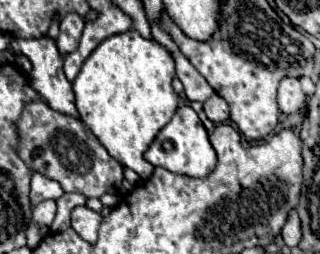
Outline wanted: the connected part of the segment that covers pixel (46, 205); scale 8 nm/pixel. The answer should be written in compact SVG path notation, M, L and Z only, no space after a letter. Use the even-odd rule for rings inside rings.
M44 200L32 210L32 218L38 226L50 226L56 214L56 202L54 200Z

